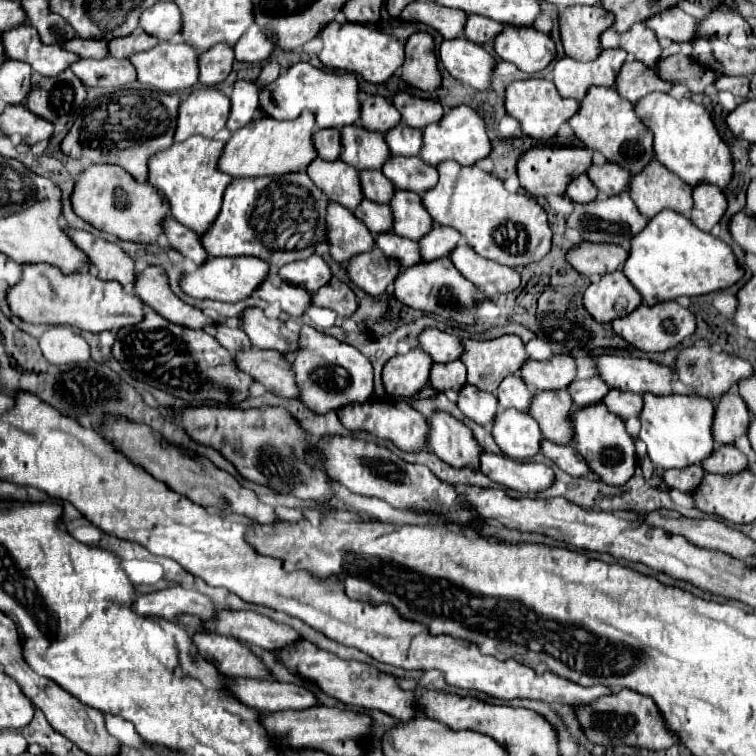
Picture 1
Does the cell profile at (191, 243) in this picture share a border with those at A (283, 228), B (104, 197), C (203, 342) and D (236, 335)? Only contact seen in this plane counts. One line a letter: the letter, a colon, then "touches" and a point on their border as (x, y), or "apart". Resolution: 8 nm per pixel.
A: touches (203, 247)
B: touches (162, 223)
C: apart
D: apart

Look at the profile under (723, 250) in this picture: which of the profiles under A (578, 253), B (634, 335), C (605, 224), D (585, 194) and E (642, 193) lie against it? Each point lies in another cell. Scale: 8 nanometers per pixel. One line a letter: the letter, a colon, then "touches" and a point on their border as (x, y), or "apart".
A: touches (625, 259)
B: touches (658, 302)
C: touches (637, 234)
D: apart
E: touches (670, 209)

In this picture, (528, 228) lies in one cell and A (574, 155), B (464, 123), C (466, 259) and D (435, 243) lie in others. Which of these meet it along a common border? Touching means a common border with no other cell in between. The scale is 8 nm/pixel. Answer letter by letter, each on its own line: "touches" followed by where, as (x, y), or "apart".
A: touches (529, 194)
B: touches (457, 162)
C: touches (489, 258)
D: touches (453, 228)

